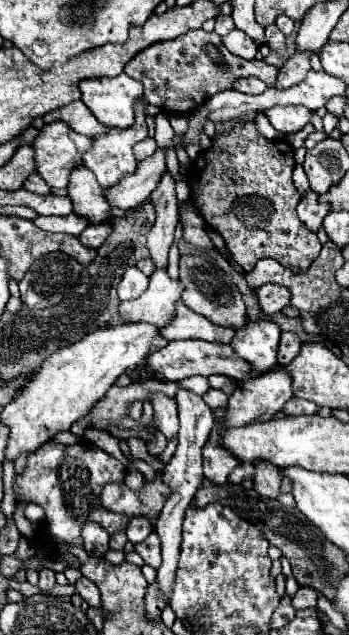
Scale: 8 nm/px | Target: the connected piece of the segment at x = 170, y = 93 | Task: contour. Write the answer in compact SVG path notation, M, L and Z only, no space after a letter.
M193 30L183 36L177 36L175 40L165 40L147 46L127 62L123 72L143 84L145 100L149 104L183 114L197 110L213 94L233 88L233 80L237 78L255 76L267 86L275 86L277 80L277 70L271 64L263 60L243 60L231 54L223 46L221 36L217 36L215 32L209 34L205 30Z

